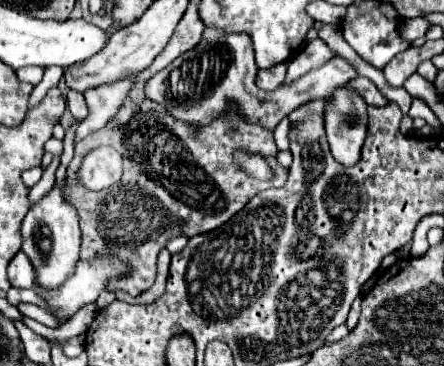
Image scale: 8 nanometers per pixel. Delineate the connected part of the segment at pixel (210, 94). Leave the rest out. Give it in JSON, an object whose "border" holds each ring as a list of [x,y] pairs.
{"border":[[[205,27],[203,39],[195,49],[177,57],[171,65],[147,81],[145,95],[147,99],[165,107],[177,121],[187,123],[191,129],[205,127],[215,117],[225,115],[229,103],[237,105],[237,111],[245,121],[275,129],[283,117],[303,103],[327,99],[333,89],[343,87],[347,81],[357,77],[357,71],[347,63],[347,59],[333,57],[323,67],[305,73],[305,77],[297,79],[295,85],[283,85],[275,91],[261,91],[255,85],[255,77],[257,65],[253,61],[251,39],[247,35],[227,35],[221,29]]]}

